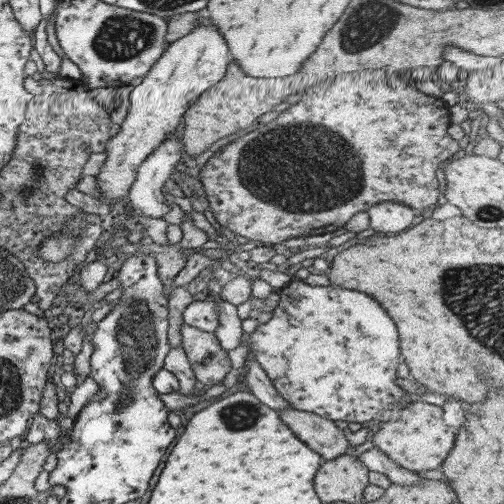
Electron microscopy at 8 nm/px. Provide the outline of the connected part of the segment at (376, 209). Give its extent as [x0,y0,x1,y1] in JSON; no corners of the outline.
[368,204,417,234]

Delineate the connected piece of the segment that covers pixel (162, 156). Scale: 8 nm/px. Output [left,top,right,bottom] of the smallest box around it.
[128,132,183,223]

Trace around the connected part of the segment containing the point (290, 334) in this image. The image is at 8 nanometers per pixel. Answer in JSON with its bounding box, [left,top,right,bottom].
[248,278,413,423]

